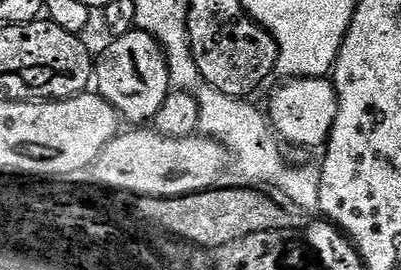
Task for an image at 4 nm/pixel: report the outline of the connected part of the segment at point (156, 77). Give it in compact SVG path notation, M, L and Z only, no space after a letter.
M135 30L115 36L107 49L96 60L96 92L102 99L107 100L119 114L123 121L131 120L131 125L142 126L153 121L154 116L164 104L164 98L172 91L169 78L169 66L166 62L166 54L163 47L152 34Z

